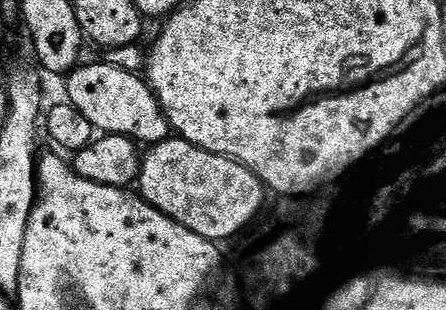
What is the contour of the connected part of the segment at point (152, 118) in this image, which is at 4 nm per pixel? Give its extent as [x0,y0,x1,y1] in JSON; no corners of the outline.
[65,62,172,146]

